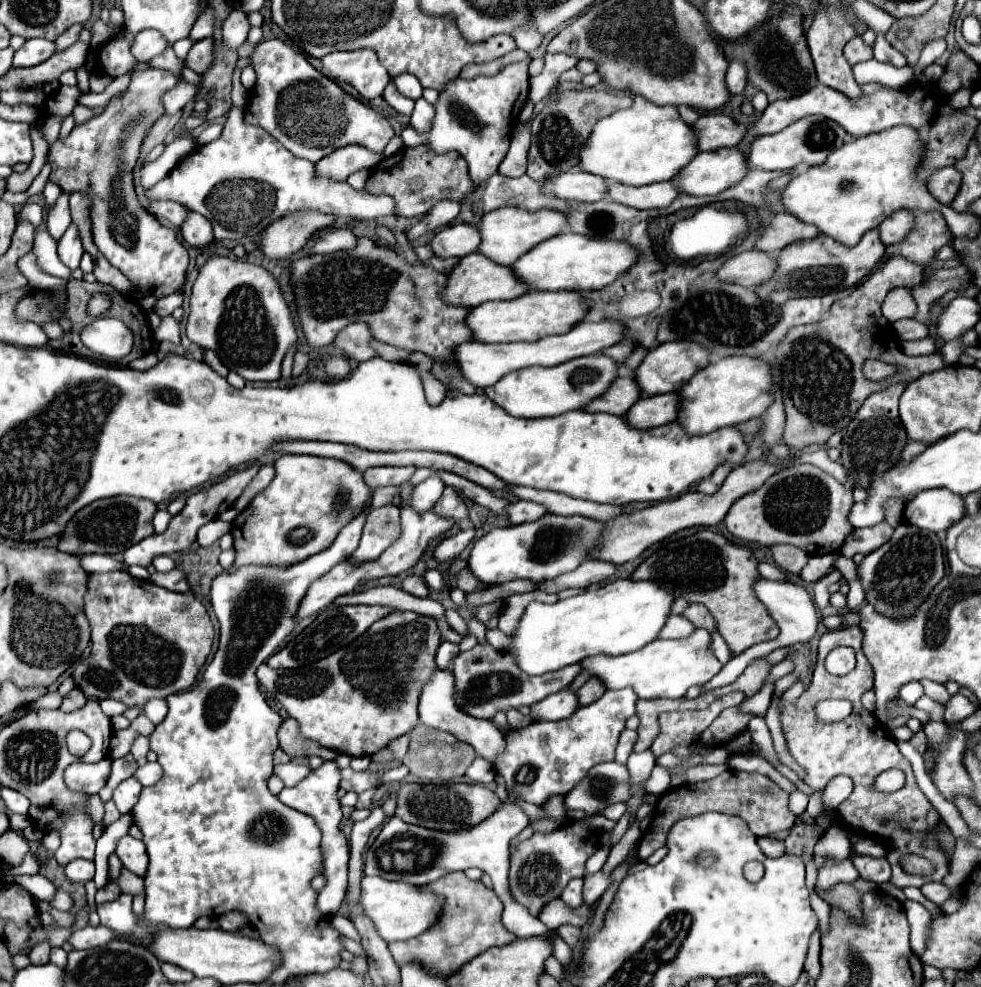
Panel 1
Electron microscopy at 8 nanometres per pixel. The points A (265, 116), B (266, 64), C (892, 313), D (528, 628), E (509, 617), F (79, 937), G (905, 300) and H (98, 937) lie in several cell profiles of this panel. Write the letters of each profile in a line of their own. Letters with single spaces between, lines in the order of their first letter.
A B
C G
D
E
F H

